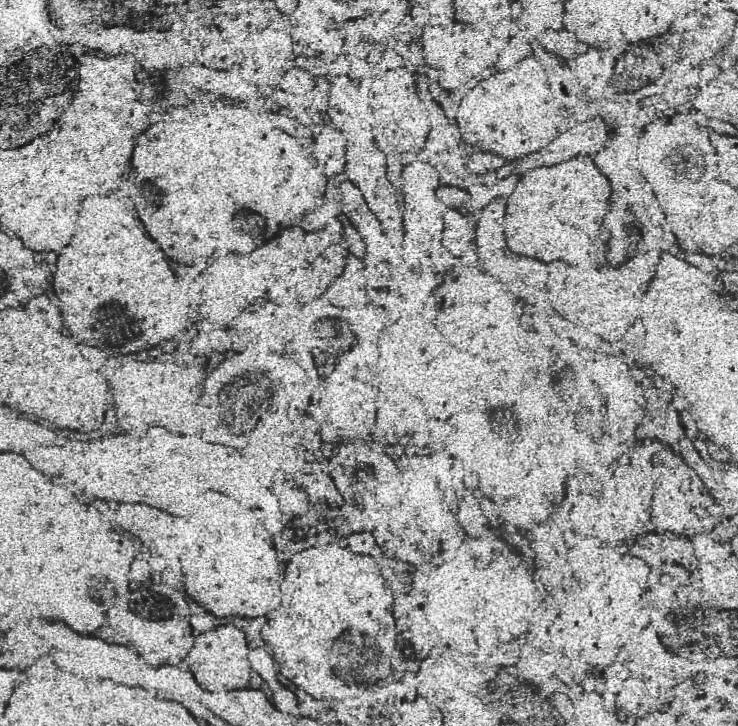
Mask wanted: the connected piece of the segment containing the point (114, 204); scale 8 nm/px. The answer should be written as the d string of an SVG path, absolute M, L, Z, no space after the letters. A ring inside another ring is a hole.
M116 196L84 200L78 218L78 230L72 242L64 248L52 280L64 322L72 334L69 337L72 340L76 338L84 346L96 348L104 356L108 356L108 352L134 354L172 338L184 328L186 320L199 320L201 316L196 310L188 318L188 312L192 309L188 293L178 286L171 263L152 240L138 229L129 207L123 201Z

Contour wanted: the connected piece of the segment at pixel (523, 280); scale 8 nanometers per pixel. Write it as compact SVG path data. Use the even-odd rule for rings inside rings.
M498 198L492 204L488 204L480 216L475 231L475 245L478 251L480 263L484 266L484 270L496 278L508 292L516 294L524 304L528 306L536 306L546 290L546 276L548 276L548 266L540 260L532 260L532 258L522 258L522 256L514 256L506 244L504 244L504 236L502 236L502 218L506 214L506 200Z

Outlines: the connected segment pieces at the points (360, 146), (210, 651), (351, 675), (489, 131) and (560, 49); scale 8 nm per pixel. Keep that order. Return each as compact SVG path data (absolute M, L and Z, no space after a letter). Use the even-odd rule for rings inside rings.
M344 76L344 78L334 78L332 80L332 92L330 92L330 108L328 108L328 120L330 126L340 130L344 134L346 142L346 174L348 180L364 194L370 210L376 214L376 218L382 224L382 230L392 242L394 250L400 254L402 252L402 240L404 240L404 226L402 226L402 210L396 204L396 194L392 184L388 182L386 174L386 154L378 148L374 136L372 136L372 126L366 120L366 106L360 102L358 88L354 82Z
M220 626L198 638L198 644L190 652L190 668L198 684L208 692L230 692L244 688L250 682L252 668L248 664L248 638L236 626Z
M330 544L314 546L312 550L304 550L290 560L280 592L280 606L262 630L262 636L270 644L276 662L280 664L280 672L288 682L312 698L346 702L370 690L390 672L396 652L394 598L372 556L354 556Z
M532 58L512 72L496 72L472 88L456 114L462 138L474 148L518 162L546 148L558 128L558 104L550 94L544 68Z
M560 30L560 32L558 32L558 40L554 42L554 50L552 50L552 52L554 52L558 58L568 60L568 58L574 56L576 44L578 44L578 40L576 40L568 30Z

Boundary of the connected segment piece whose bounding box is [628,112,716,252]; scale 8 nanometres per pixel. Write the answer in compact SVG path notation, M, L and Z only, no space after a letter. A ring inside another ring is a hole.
M684 112L656 118L644 128L644 132L643 128L638 132L642 134L642 138L628 166L630 170L638 170L652 184L654 194L672 226L672 232L678 238L678 244L684 250L694 252L696 246L690 242L688 232L700 212L704 188L716 182L716 154L708 140L708 132L706 128L698 126L690 118L690 114Z

